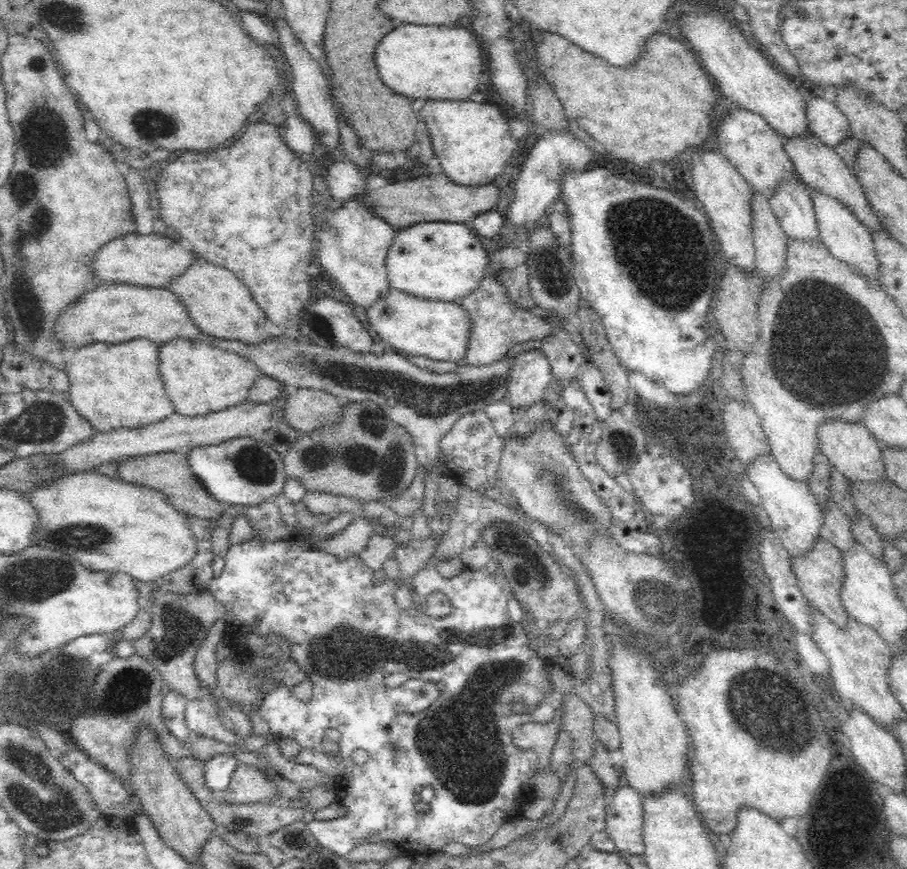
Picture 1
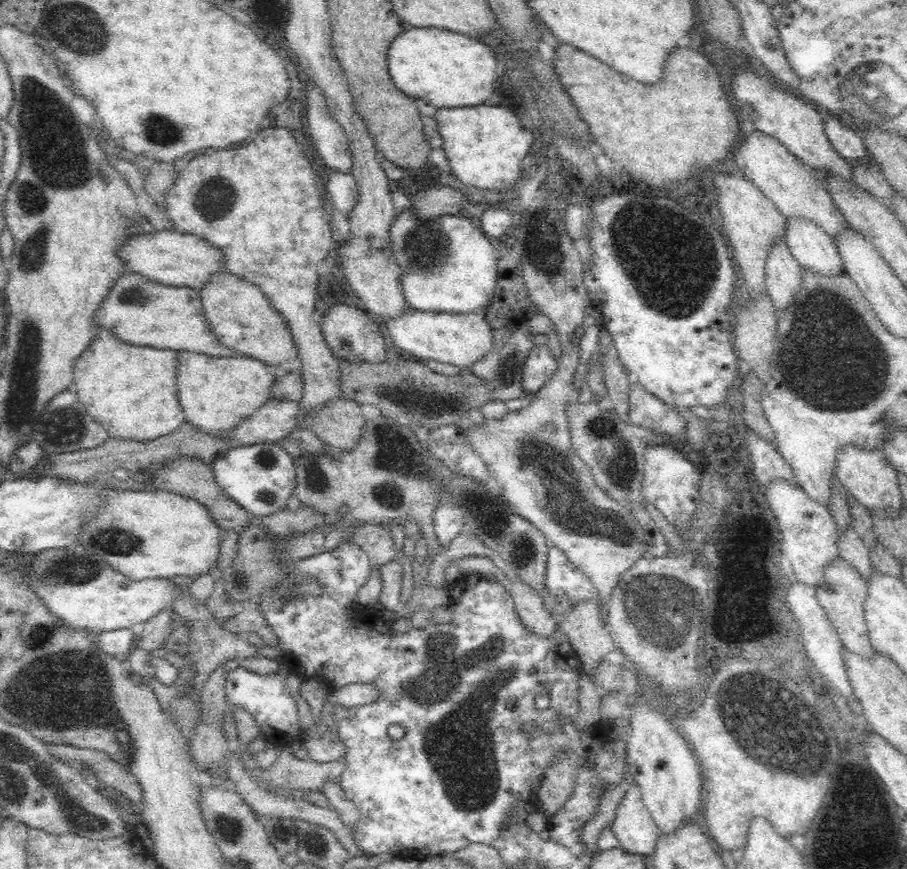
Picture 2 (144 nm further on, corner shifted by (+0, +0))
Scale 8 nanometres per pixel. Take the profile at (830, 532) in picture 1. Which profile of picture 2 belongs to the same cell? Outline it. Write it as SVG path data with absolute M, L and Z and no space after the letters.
M848 526L846 530L840 530L838 546L840 546L838 552L840 552L842 560L848 562L852 568L856 568L864 580L872 580L876 570L868 556L868 546L864 544L862 536L852 526Z

